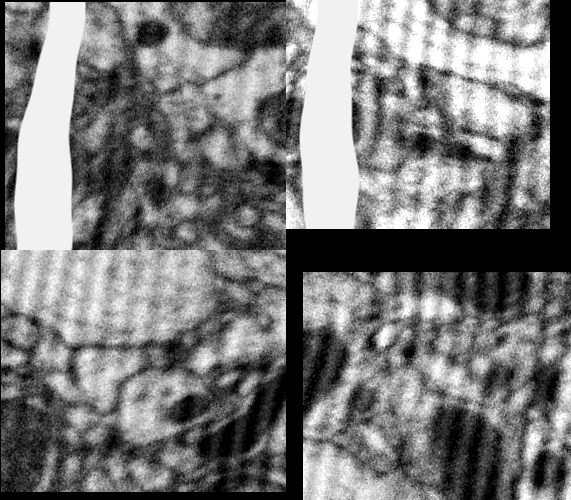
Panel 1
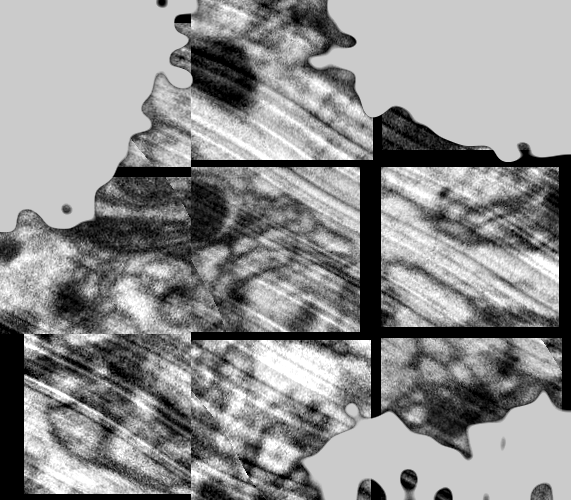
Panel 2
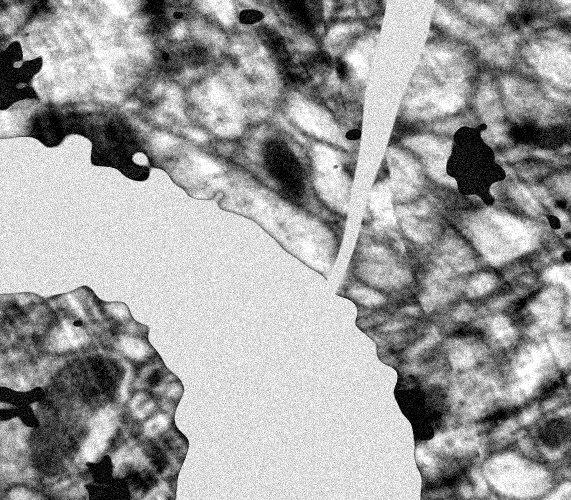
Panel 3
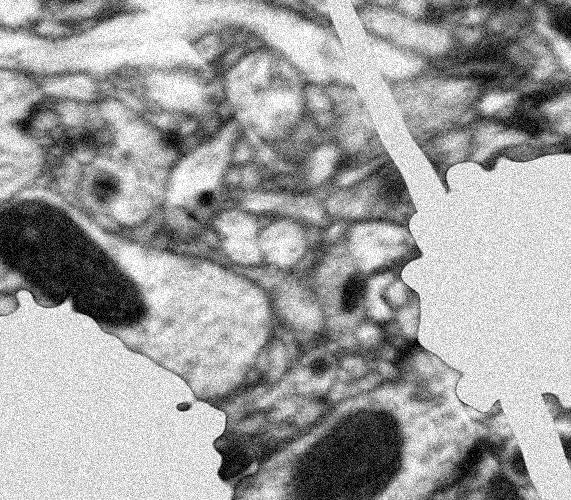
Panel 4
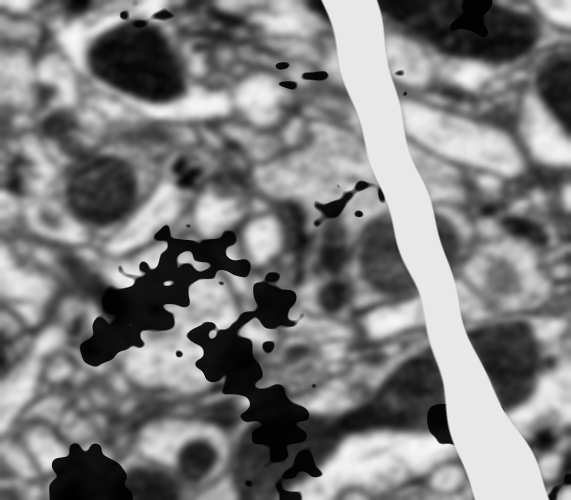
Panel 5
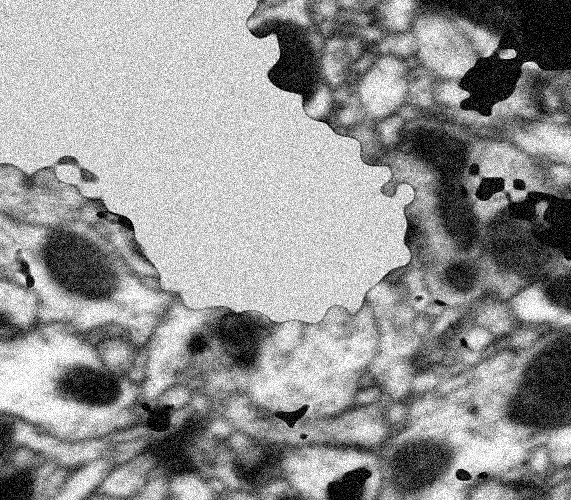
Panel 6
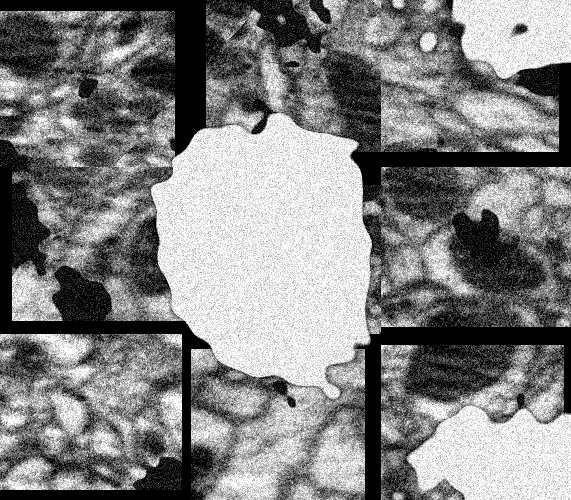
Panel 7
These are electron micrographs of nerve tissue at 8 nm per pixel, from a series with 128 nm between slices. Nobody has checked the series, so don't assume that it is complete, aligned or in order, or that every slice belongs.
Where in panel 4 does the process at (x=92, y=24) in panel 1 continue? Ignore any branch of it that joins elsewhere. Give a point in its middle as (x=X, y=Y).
(x=367, y=248)

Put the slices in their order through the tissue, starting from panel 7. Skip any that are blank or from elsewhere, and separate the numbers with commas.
7, 6, 5, 4, 3, 2, 1

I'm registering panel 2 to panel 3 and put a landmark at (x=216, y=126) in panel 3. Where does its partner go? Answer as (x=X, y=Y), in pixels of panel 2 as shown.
(x=317, y=39)

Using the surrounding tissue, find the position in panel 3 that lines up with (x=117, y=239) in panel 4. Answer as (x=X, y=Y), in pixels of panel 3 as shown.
(x=191, y=155)

